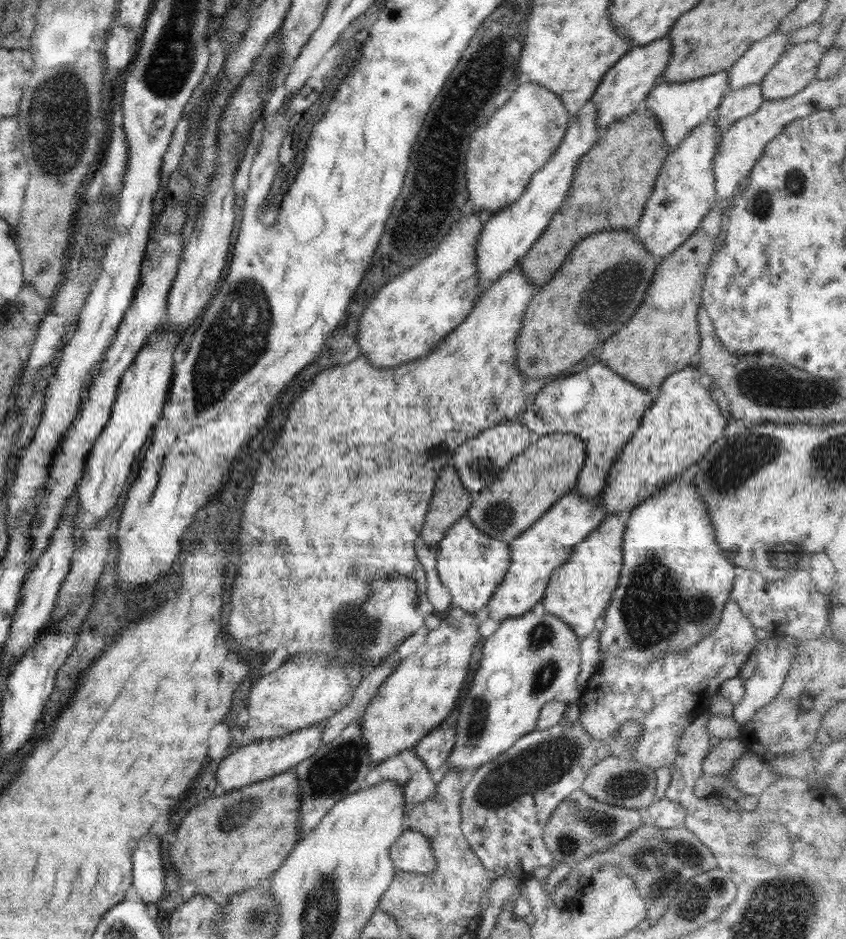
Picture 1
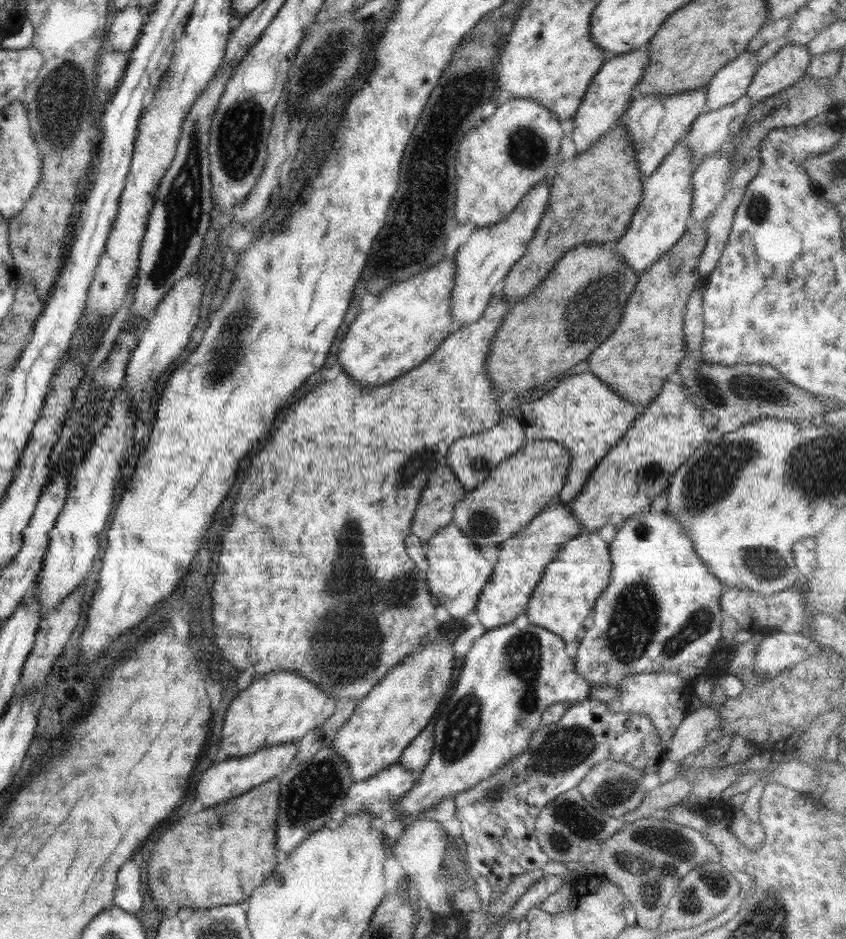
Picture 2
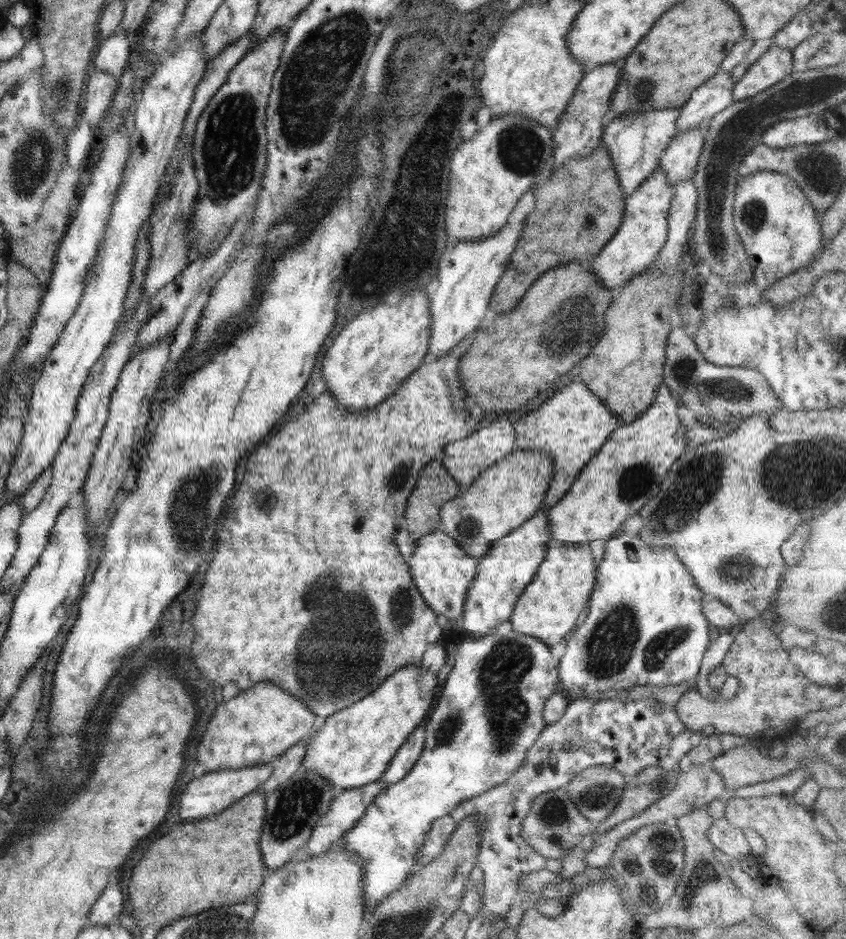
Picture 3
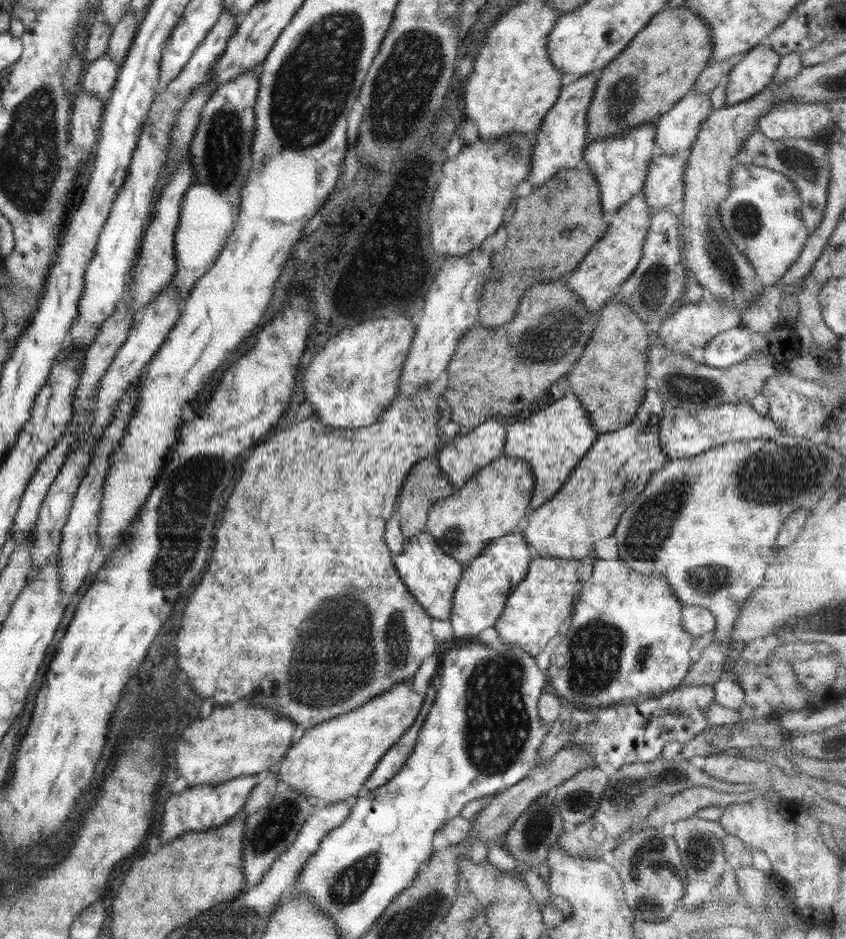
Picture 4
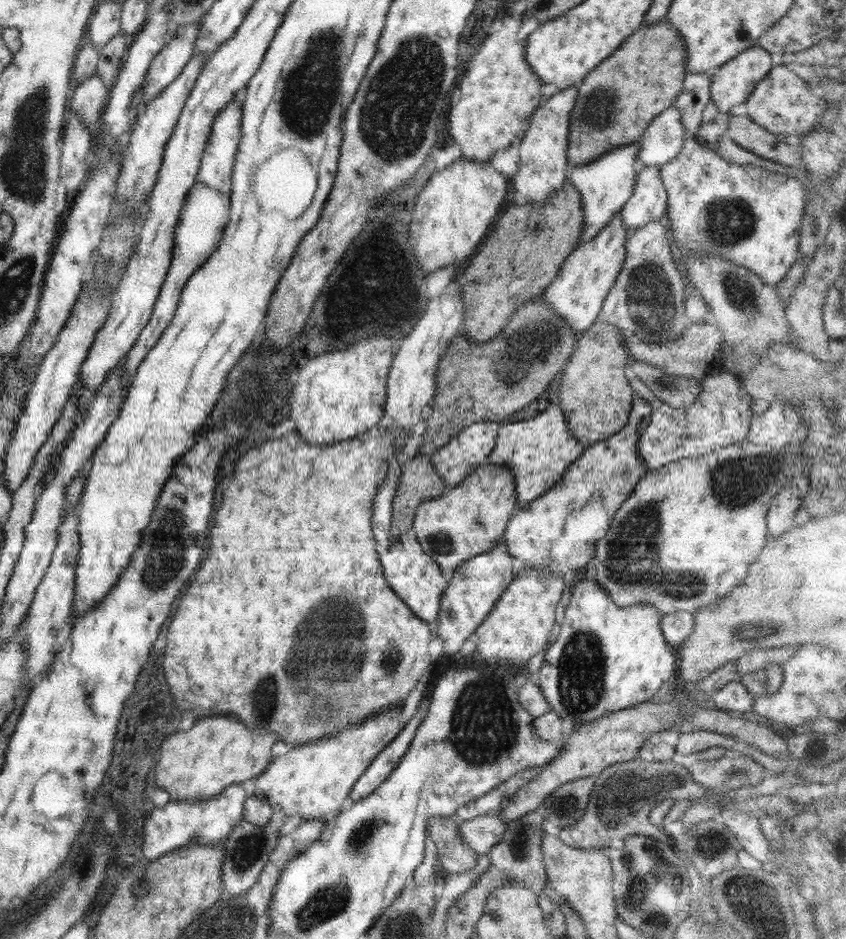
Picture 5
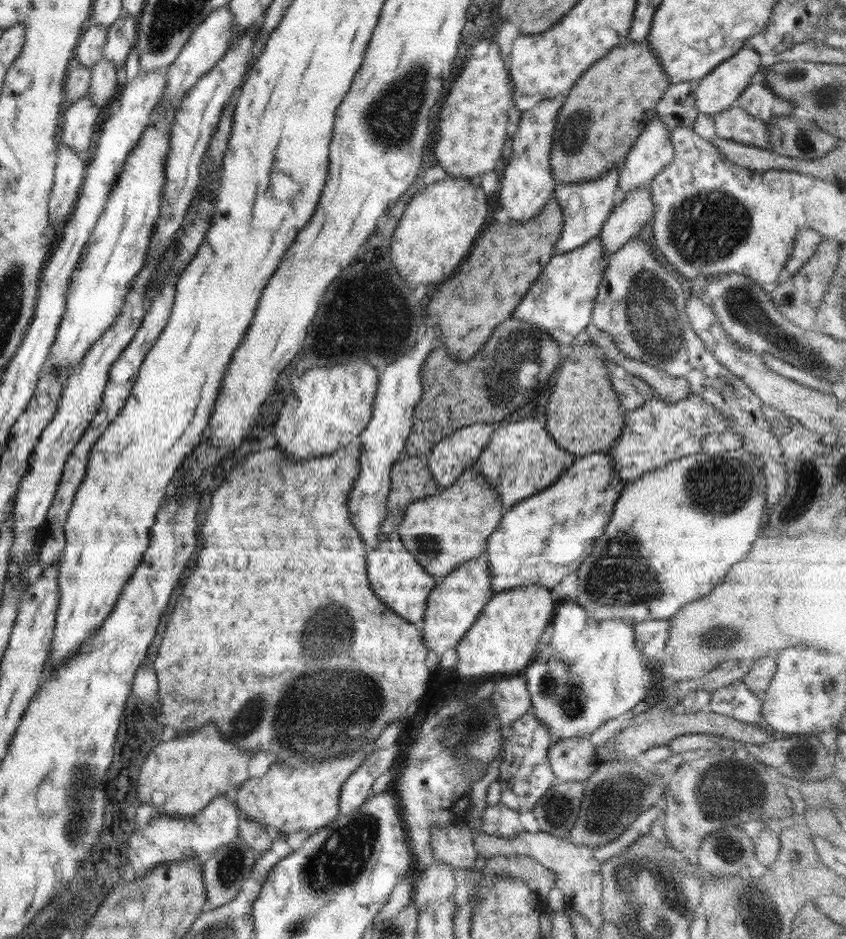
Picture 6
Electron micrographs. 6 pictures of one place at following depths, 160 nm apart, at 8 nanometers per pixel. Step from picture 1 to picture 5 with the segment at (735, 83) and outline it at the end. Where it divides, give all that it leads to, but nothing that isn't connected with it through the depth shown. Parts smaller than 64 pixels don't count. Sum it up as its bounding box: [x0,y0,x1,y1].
[638,107,689,167]

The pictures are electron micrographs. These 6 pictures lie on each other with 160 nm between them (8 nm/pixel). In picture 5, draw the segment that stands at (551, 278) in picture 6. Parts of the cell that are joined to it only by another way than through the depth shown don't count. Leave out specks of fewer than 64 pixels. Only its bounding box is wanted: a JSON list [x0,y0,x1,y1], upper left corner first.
[541,213,628,334]

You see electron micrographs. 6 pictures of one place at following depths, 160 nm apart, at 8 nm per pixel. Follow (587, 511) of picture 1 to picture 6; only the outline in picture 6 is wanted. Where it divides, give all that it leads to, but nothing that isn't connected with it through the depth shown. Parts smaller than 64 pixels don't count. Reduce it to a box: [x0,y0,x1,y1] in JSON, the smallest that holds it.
[420,555,494,657]

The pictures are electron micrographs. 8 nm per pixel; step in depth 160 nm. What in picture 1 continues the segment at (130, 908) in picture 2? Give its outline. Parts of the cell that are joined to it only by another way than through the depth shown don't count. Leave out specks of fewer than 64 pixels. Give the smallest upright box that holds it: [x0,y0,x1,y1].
[132,834,166,904]

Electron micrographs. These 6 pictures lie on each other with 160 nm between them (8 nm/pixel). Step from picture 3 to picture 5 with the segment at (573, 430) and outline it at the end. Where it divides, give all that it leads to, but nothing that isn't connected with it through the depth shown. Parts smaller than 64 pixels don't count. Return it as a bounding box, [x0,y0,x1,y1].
[487,405,586,509]

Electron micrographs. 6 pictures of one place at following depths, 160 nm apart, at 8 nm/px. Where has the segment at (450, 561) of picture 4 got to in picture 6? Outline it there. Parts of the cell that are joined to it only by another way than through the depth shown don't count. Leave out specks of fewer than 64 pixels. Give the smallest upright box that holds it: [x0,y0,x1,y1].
[366,532,438,628]

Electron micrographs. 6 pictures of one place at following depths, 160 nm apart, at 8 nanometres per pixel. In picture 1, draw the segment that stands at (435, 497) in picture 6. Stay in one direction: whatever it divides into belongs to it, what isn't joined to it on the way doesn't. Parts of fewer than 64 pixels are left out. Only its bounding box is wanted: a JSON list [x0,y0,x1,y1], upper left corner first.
[466,432,585,543]

